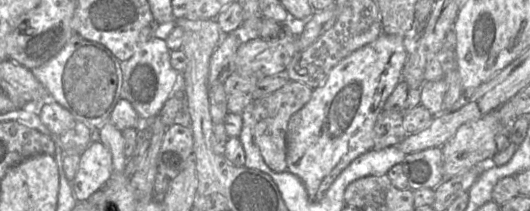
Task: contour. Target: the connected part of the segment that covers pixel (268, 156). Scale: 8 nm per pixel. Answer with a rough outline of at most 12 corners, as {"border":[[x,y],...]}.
{"border":[[289,80],[253,100],[253,140],[267,166],[287,170],[290,118],[313,89]]}

